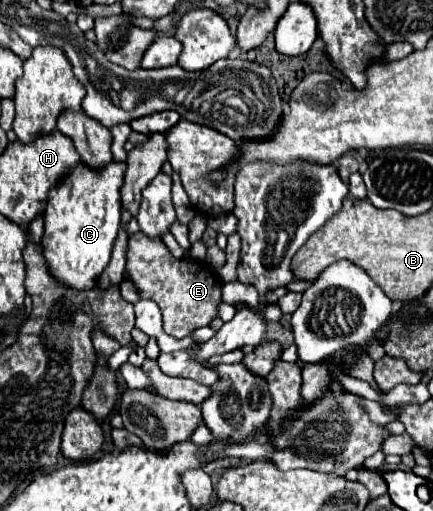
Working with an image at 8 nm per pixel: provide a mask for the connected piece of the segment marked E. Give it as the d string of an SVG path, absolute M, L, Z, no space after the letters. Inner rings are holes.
M132 234L126 250L126 278L136 286L136 292L144 300L154 300L162 310L164 332L174 338L190 336L196 328L208 326L218 318L218 304L222 302L222 280L216 270L206 262L192 256L174 258L160 238L148 238L146 234Z

